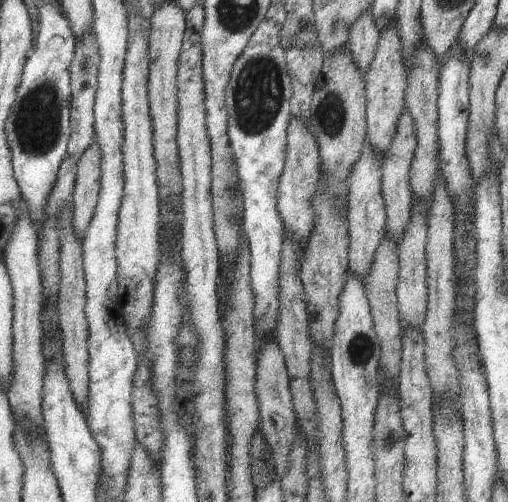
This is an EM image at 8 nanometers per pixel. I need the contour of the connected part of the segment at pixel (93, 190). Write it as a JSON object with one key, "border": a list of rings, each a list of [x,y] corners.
{"border":[[[97,141],[83,154],[79,162],[79,176],[75,187],[73,203],[73,226],[82,241],[95,216],[101,192],[102,152]]]}

